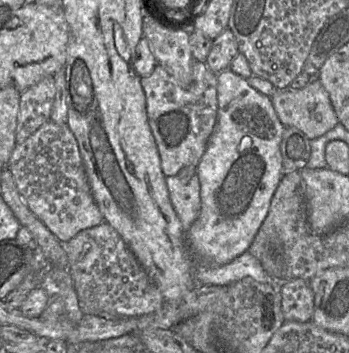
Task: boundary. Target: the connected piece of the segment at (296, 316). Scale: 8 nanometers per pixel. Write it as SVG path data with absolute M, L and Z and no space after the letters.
M293 279L281 282L282 314L285 321L307 322L314 310L314 293L308 280Z

